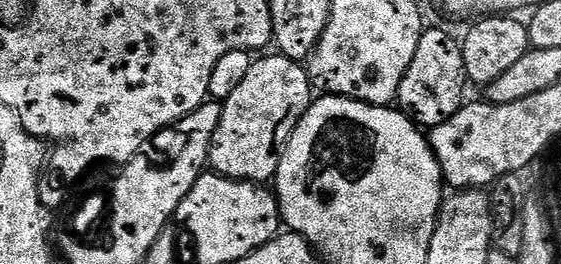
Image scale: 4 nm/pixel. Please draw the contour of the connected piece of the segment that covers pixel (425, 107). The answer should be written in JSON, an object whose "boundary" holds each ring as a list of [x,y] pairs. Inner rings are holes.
{"boundary":[[[423,29],[416,56],[398,89],[397,105],[409,112],[414,121],[426,128],[444,124],[461,110],[466,98],[468,79],[464,68],[462,43],[446,30]]]}

